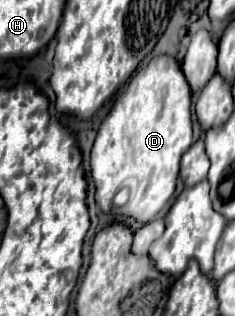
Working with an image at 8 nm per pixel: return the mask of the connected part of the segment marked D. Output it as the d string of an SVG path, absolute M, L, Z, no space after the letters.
M156 55L150 59L148 65L144 67L138 67L130 81L122 87L122 91L116 95L116 101L110 109L110 113L106 115L106 119L102 121L100 129L98 129L98 135L96 135L96 141L94 141L94 147L92 147L92 159L90 159L90 167L92 167L92 175L94 175L94 185L96 185L96 201L100 205L100 209L104 213L122 213L122 215L132 215L134 219L138 219L140 223L148 223L152 221L162 209L164 205L168 203L168 199L172 197L174 193L174 187L176 187L176 179L178 179L178 165L180 165L180 157L182 153L192 145L192 115L190 115L190 87L188 87L188 81L180 69L180 63L176 63L174 57L170 55Z

